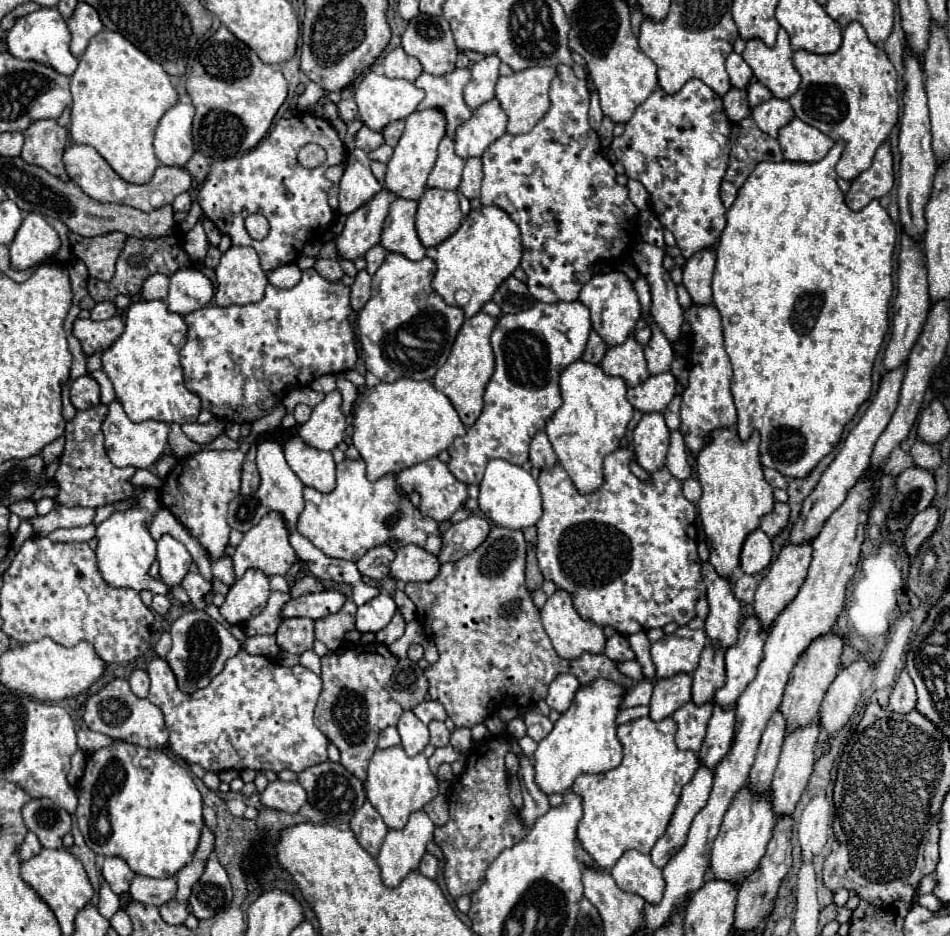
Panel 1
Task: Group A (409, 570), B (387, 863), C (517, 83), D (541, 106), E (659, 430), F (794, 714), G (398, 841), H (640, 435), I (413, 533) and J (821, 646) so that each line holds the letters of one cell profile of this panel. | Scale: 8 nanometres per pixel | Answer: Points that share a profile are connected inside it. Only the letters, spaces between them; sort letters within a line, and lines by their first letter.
A
B G
C D
E H
F J
I

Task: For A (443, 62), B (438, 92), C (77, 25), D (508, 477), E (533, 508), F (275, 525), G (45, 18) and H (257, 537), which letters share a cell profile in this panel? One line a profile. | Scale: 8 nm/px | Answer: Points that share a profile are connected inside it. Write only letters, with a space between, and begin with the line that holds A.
A
B
C
D E
F H
G

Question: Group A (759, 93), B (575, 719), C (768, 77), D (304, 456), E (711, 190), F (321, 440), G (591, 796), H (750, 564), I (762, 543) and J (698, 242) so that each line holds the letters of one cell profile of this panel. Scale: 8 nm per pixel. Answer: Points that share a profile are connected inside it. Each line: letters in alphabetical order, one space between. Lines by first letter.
A
B
C
D
E J
F
G
H I

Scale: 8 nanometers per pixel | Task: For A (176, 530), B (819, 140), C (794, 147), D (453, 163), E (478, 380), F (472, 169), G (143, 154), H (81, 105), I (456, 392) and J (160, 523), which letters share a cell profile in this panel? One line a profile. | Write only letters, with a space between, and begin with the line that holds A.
A J
B C
D
E I
F
G H

